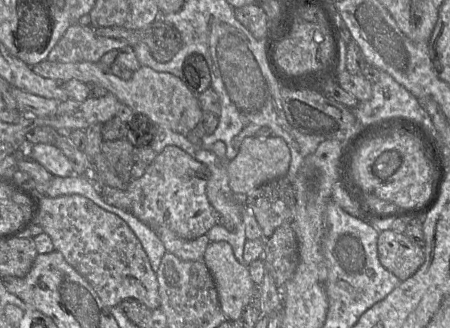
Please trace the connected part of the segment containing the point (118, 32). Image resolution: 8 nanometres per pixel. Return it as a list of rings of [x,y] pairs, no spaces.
[[[155,19],[147,27],[132,30],[119,26],[93,28],[102,37],[125,40],[132,47],[144,42],[158,62],[169,62],[182,46],[182,37],[172,25]]]

